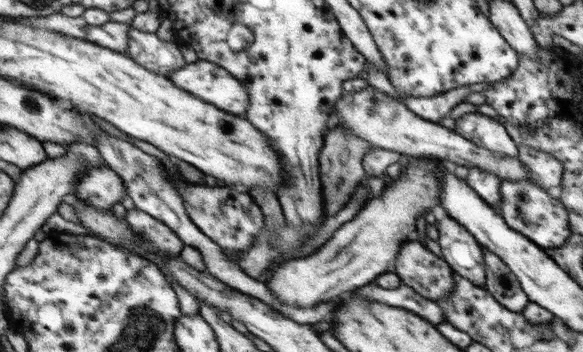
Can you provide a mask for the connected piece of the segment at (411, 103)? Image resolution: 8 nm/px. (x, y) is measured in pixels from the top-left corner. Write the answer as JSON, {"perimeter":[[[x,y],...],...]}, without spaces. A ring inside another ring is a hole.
{"perimeter":[[[466,85],[433,97],[428,97],[426,100],[422,98],[411,99],[407,96],[402,101],[406,107],[410,108],[421,119],[433,123],[440,123],[448,115],[448,112],[462,103],[463,98],[470,93],[472,93],[470,92],[470,87]]]}

